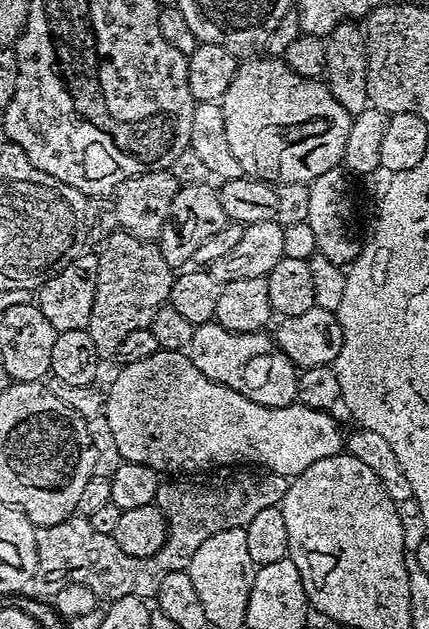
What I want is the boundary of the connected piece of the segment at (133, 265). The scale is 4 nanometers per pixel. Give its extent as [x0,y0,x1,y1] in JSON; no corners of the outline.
[86,228,174,356]

